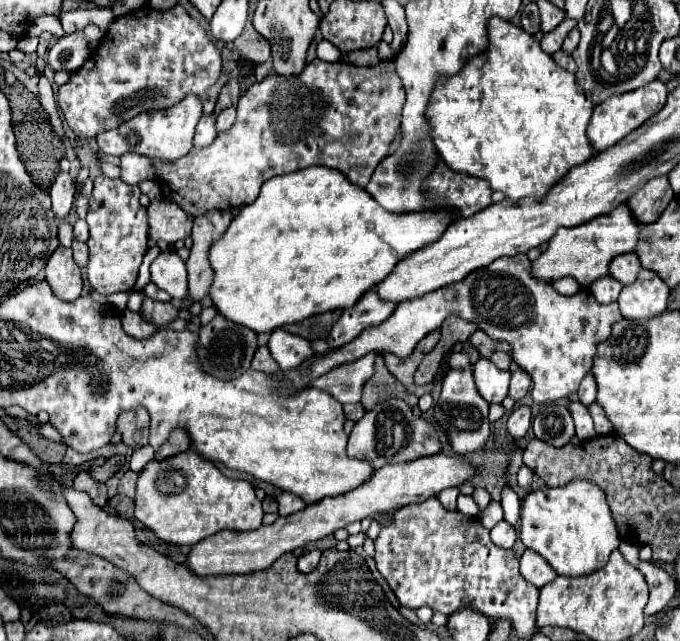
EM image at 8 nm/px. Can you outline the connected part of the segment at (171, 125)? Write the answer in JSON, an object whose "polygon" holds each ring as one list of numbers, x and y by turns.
{"polygon":[[186,96,184,102,168,108,168,110,152,110,152,112,138,114,136,118,118,126,116,130,100,134,96,140,98,140,100,152,104,152,104,154,124,156,126,152,138,152,138,154,144,154,144,156,154,158,154,160,172,162,172,160,178,160,190,152,194,130,196,130,200,116,202,116,200,98]]}

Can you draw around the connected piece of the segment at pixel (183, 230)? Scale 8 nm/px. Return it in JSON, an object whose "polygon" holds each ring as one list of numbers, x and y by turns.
{"polygon":[[162,198,154,200,148,206,150,214,150,238,154,242,166,242,172,246,176,240,186,240,192,230,194,218,180,210,176,202]]}

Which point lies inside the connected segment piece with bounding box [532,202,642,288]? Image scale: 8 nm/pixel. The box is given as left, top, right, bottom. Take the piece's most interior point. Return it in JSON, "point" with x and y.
{"point":[584,252]}

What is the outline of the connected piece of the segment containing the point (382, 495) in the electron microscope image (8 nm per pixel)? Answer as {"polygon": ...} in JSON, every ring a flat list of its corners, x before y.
{"polygon":[[432,454,406,464,382,466,380,470,374,470,374,474,360,488,350,490,348,494,322,498,320,502,308,504,304,510,294,512,290,516,280,516,272,526,260,526,254,532,224,530,200,540,190,548,186,556,186,566,196,576,244,574,244,572,266,570,286,552,294,552,296,548,302,548,328,534,334,534,336,530,346,528,352,522,370,518,376,512,392,512,406,504,424,502,426,498,442,492,444,488,464,484,474,472,476,470,468,462,460,460,458,456,446,456,446,454]]}

